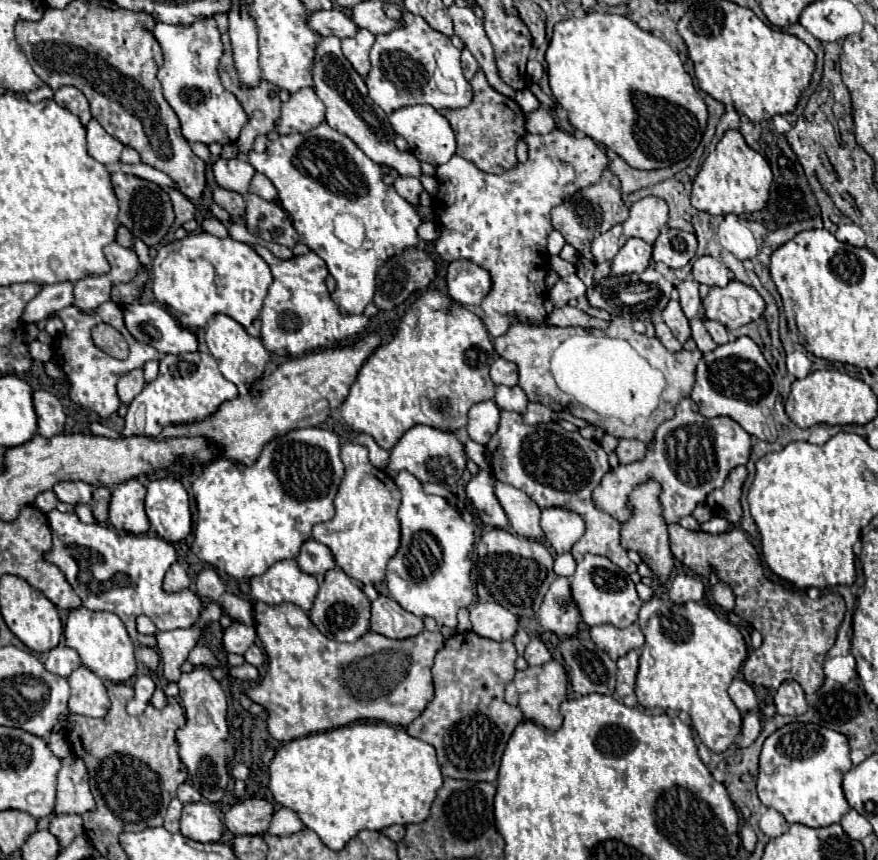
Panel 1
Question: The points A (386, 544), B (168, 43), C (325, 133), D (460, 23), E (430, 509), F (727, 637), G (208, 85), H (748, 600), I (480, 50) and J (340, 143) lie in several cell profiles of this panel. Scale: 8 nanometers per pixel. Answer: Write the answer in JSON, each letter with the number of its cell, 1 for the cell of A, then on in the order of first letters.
{"A":1,"B":2,"C":3,"D":4,"E":5,"F":6,"G":2,"H":7,"I":4,"J":3}

